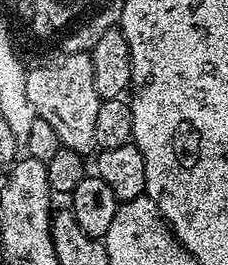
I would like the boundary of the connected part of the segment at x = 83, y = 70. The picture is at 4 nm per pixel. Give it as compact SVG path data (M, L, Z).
M86 52L75 53L62 55L60 59L51 64L37 66L35 68L32 67L26 76L26 93L29 97L30 104L34 106L36 115L45 118L45 122L48 122L49 126L53 126L55 129L60 145L73 150L75 153L81 153L87 156L97 146L97 115L102 104L93 79L91 55Z

